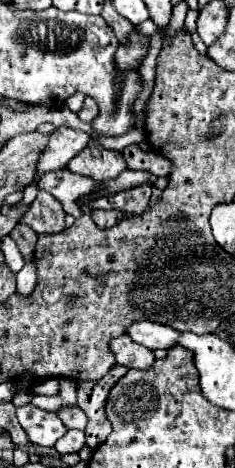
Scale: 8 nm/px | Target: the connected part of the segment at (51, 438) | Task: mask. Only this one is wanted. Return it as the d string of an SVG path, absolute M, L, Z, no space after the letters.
M25 405L17 409L17 419L25 433L29 435L31 443L43 445L43 447L53 447L59 437L67 431L67 427L61 423L57 413L39 409L35 405Z

